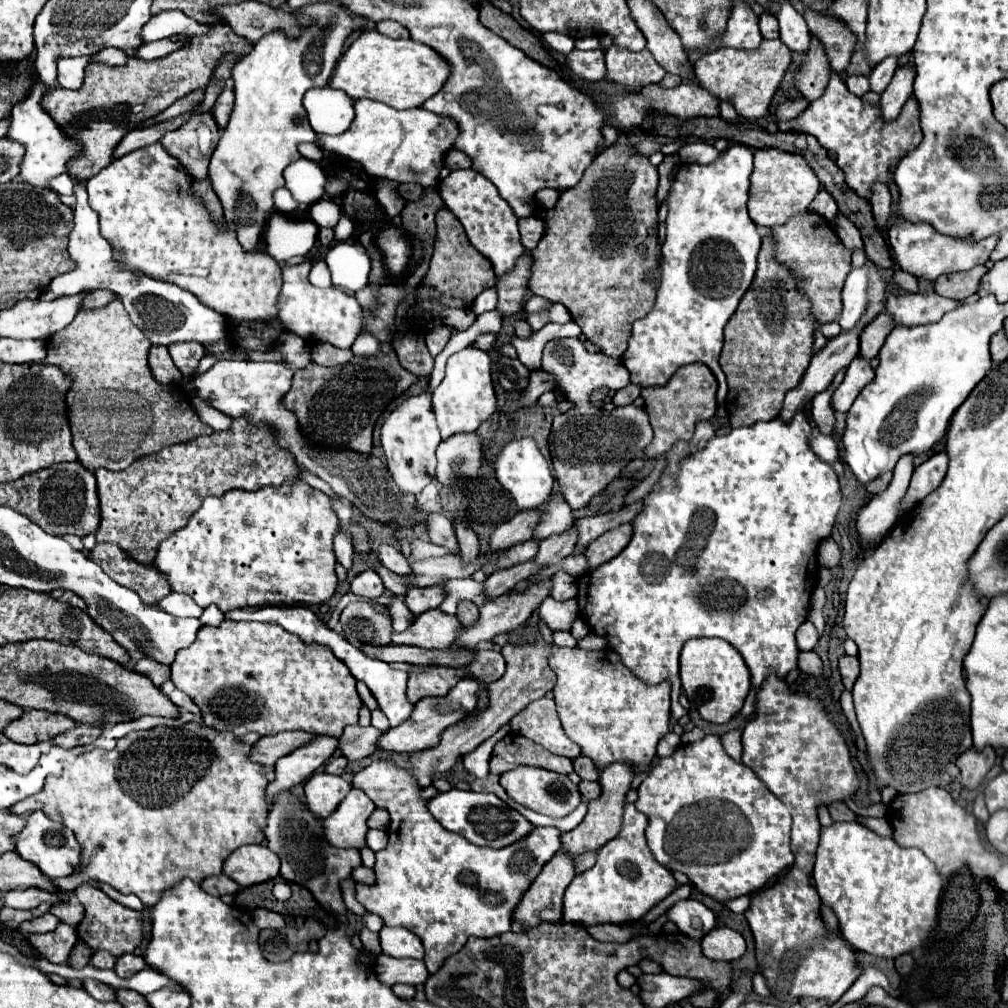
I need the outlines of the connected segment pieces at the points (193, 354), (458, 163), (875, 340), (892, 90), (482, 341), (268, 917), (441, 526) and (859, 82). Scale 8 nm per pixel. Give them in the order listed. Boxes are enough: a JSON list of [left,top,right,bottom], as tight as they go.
[[168,342,206,376],[444,150,472,170],[860,314,894,358],[880,62,916,122],[470,334,498,353],[252,908,284,930],[426,512,458,552],[846,76,870,96]]

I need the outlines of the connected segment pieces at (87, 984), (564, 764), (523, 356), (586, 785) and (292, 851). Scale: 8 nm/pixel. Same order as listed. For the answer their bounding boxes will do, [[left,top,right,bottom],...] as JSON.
[[82,978,114,1000],[490,732,572,774],[510,322,580,370],[578,780,600,800],[264,792,356,912]]

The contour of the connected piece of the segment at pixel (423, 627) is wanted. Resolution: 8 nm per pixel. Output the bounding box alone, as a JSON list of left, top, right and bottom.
[392,610,460,648]

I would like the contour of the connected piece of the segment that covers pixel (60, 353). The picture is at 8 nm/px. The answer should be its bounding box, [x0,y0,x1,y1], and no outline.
[44,300,214,472]

